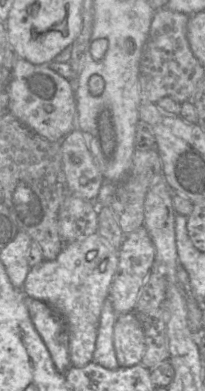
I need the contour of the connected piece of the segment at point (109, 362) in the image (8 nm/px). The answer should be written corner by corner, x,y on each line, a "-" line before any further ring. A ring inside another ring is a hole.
107,298
101,311
92,362
110,370
119,368
113,343
114,325
117,317
111,300

